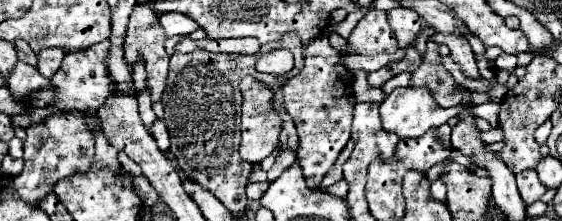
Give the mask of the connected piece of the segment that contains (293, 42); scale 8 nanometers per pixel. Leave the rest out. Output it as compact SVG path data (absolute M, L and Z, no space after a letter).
M288 33L286 37L282 37L282 41L278 41L278 47L286 47L286 49L292 51L292 55L296 59L296 65L288 75L298 75L300 69L302 69L302 63L304 63L304 55L302 55L304 43L302 43L302 39L296 33Z

